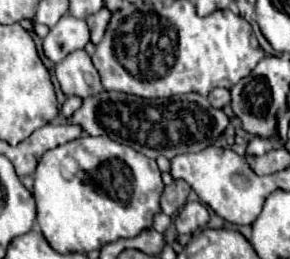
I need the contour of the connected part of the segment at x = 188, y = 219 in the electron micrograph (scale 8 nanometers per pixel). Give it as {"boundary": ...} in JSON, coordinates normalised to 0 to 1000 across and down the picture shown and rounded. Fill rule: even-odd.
{"boundary":[[[645,780],[610,842],[603,842],[603,880],[617,903],[666,903],[686,880],[707,880],[721,857],[721,819],[693,780]]]}

